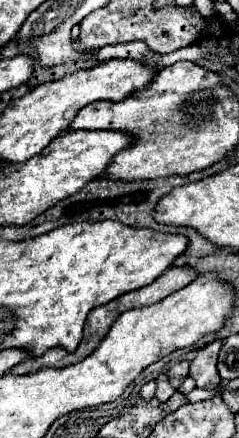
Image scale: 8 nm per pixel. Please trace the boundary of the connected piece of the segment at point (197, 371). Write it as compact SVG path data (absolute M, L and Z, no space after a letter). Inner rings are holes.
M214 340L198 350L198 356L190 364L190 376L196 380L198 388L216 388L220 384L220 376L216 370L216 358L220 352L222 340Z

